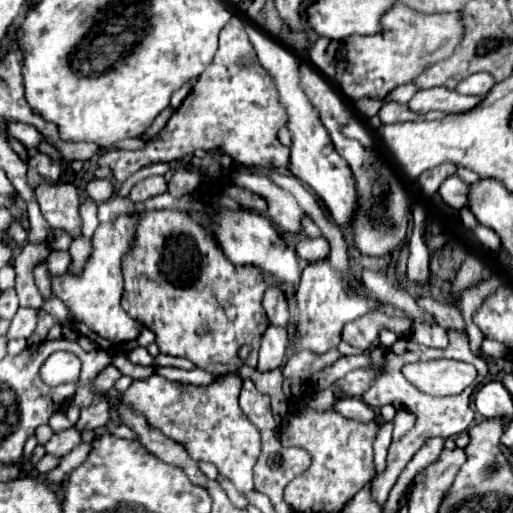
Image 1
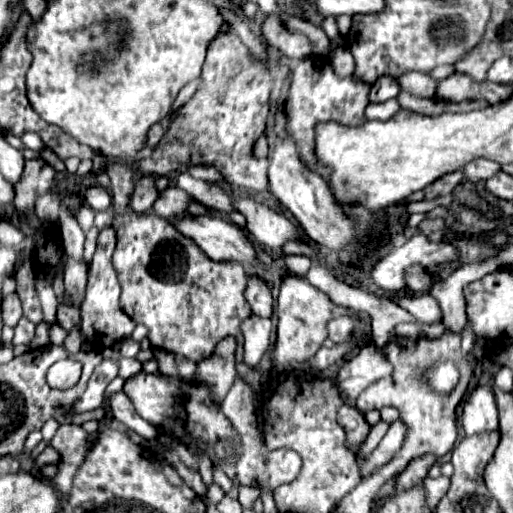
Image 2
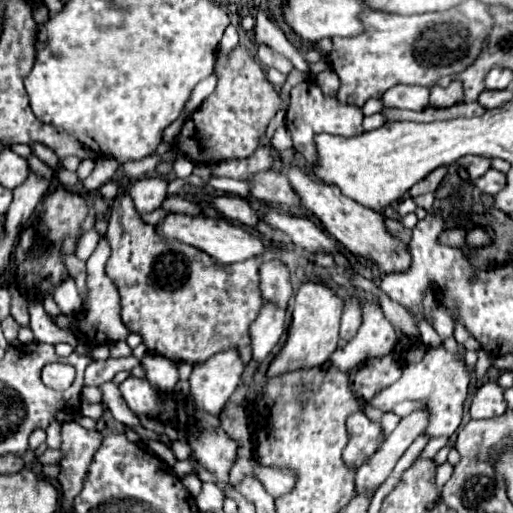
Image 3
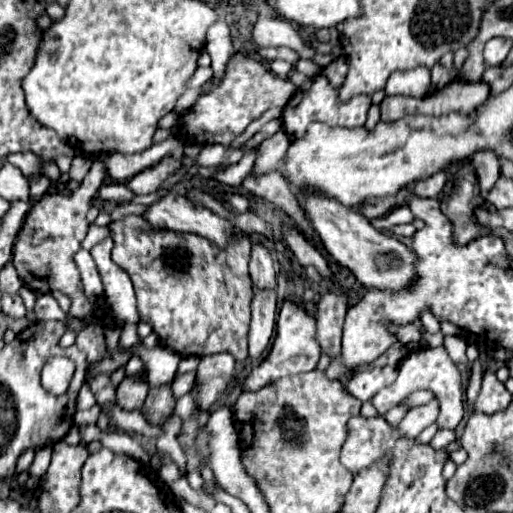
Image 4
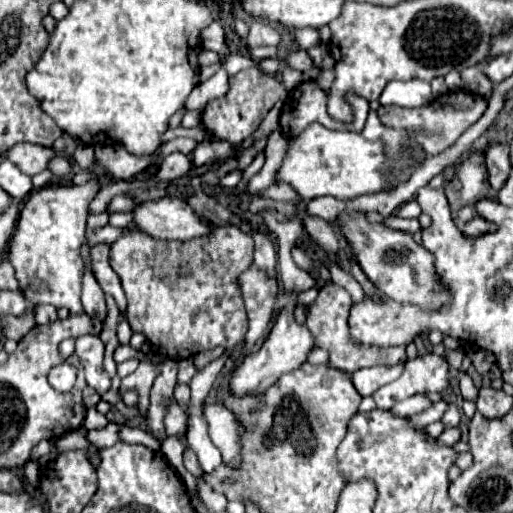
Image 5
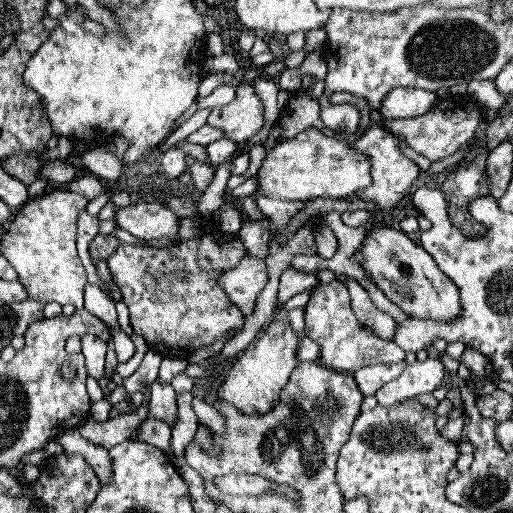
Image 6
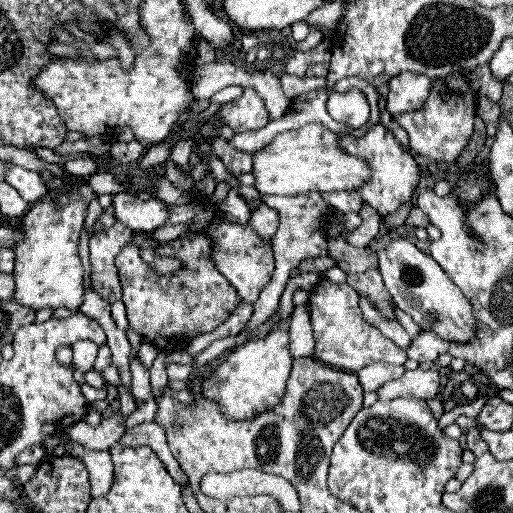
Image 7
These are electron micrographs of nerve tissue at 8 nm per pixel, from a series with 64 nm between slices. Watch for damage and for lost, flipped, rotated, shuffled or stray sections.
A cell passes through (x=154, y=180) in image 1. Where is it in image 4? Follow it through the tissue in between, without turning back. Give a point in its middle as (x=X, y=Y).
(x=148, y=182)

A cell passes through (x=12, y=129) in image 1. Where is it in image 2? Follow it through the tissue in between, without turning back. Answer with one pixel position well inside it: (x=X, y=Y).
(x=31, y=140)

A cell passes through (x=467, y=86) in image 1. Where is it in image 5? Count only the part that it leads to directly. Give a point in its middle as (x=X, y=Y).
(x=501, y=68)

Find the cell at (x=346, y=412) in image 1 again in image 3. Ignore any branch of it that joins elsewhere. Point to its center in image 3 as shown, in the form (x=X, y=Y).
(x=364, y=438)

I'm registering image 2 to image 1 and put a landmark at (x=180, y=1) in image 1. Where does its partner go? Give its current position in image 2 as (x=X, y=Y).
(x=168, y=17)

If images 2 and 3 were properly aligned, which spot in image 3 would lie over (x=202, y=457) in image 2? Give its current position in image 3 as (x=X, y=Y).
(x=197, y=459)

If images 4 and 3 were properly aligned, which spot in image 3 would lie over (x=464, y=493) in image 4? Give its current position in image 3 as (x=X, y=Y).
(x=462, y=495)

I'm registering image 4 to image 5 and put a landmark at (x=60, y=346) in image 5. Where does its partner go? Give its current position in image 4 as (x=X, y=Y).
(x=58, y=341)

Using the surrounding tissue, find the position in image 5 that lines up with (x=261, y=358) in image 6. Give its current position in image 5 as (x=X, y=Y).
(x=261, y=357)

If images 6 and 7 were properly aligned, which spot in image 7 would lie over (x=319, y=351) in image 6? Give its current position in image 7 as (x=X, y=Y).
(x=323, y=347)

